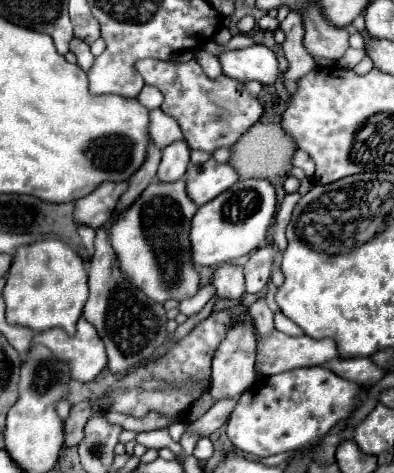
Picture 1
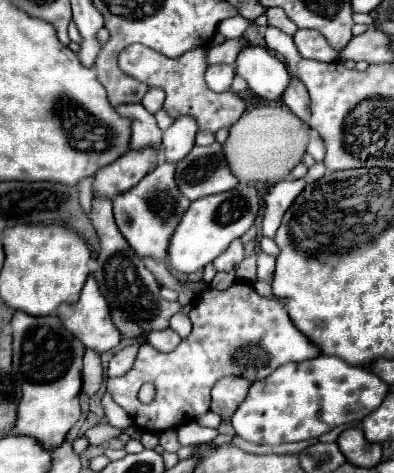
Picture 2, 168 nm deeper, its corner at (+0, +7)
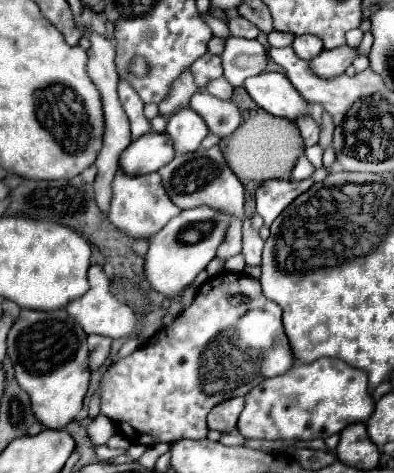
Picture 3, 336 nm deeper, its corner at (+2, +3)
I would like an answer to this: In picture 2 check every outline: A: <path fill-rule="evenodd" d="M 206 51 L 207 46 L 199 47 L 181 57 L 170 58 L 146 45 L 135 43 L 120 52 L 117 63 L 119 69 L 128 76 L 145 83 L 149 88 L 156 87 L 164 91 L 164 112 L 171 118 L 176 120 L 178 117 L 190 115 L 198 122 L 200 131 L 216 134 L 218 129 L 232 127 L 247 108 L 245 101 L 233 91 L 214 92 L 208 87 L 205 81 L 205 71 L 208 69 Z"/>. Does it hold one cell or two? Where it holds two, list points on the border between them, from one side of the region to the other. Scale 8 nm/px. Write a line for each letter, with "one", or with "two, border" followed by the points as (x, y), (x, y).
A: one

